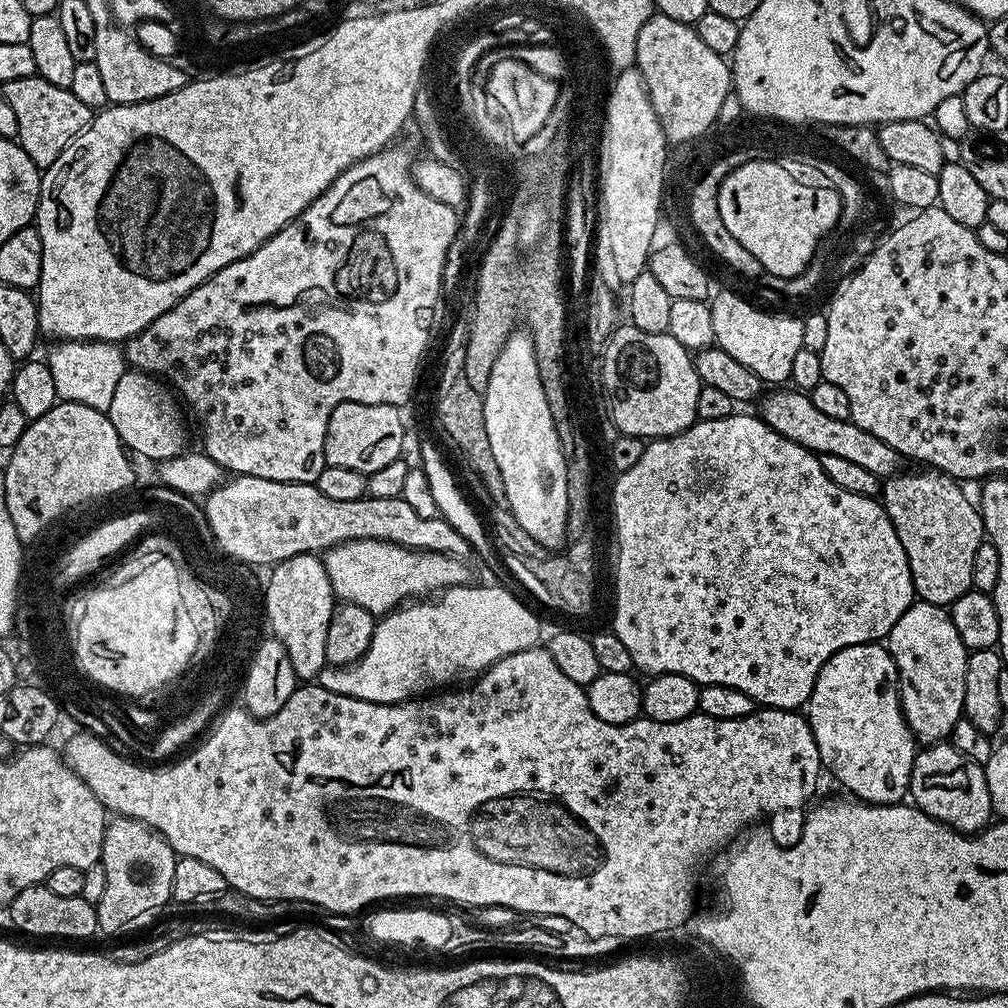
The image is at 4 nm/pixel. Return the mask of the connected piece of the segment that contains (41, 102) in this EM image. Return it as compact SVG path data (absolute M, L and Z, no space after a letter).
M41 76L14 78L14 82L3 82L2 90L6 94L6 102L10 102L14 115L18 117L16 140L26 150L26 154L30 154L30 158L36 163L37 168L41 170L51 166L58 158L58 154L62 154L62 150L66 150L66 146L70 146L70 142L74 142L74 138L81 136L92 122L94 109L86 106L86 102L82 102L79 98L74 98L70 89L54 86L54 82L46 82L46 78Z

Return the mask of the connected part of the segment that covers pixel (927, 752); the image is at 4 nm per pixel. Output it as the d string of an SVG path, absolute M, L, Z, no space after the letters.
M951 742L929 744L917 751L908 791L915 807L955 832L979 833L993 819L984 765L959 752Z

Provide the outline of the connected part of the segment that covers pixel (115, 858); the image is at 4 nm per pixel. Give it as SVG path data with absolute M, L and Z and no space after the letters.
M116 816L105 827L104 845L100 855L100 863L106 870L106 891L96 903L96 926L101 933L108 936L116 936L127 924L148 916L151 912L167 909L172 900L172 886L174 884L174 866L177 862L177 854L172 847L162 838L156 829L146 826L142 822L132 820L128 816Z

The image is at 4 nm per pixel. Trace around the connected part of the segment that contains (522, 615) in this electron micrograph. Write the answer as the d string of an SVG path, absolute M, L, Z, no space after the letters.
M469 582L443 589L439 598L420 598L381 615L376 622L374 638L370 638L370 650L353 664L326 666L320 671L318 683L334 694L375 704L401 704L404 700L455 685L452 684L455 680L471 681L494 662L506 658L506 654L518 654L518 650L534 648L540 643L539 618L514 593Z

